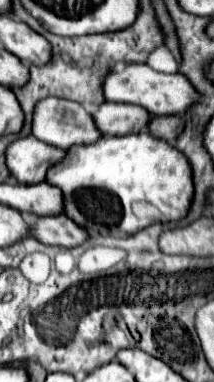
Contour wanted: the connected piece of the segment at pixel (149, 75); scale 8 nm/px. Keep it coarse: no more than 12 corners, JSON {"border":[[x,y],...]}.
{"border":[[147,64],[107,70],[105,100],[181,114],[195,102],[183,74]]}

